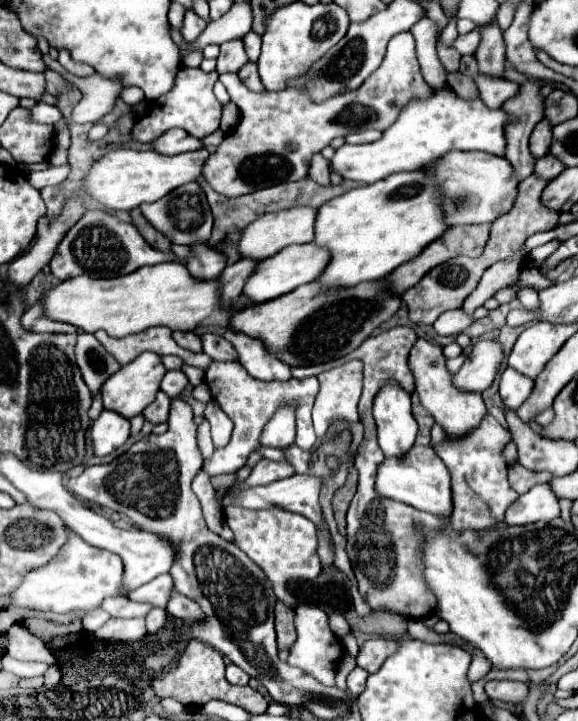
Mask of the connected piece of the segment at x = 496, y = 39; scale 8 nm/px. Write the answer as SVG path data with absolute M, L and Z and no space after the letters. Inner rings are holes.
M491 23L491 27L481 27L481 35L483 39L475 51L479 73L489 77L505 77L505 45L499 25Z

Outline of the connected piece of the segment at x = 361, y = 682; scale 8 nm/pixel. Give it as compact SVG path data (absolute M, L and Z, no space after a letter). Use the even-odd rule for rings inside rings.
M355 667L349 677L347 677L347 689L353 693L353 695L359 695L363 689L365 689L365 681L367 681L367 671L361 669L361 667Z

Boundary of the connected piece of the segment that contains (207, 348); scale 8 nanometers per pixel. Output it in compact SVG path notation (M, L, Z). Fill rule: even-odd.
M205 333L205 335L201 335L201 341L203 341L203 351L213 361L237 361L237 357L239 357L235 347L223 335Z

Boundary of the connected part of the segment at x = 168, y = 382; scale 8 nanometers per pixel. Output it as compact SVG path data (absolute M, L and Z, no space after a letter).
M167 371L161 381L161 391L165 391L169 397L179 395L187 387L187 377L183 371Z

